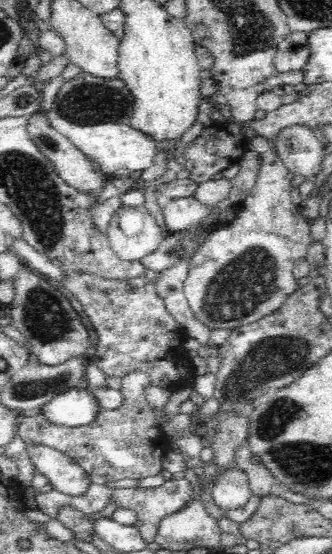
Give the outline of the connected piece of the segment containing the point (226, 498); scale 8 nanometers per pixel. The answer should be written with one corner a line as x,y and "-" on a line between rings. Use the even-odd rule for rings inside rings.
228,466
216,476
212,489
215,505
224,509
241,508
248,503
251,496
247,473
242,469

